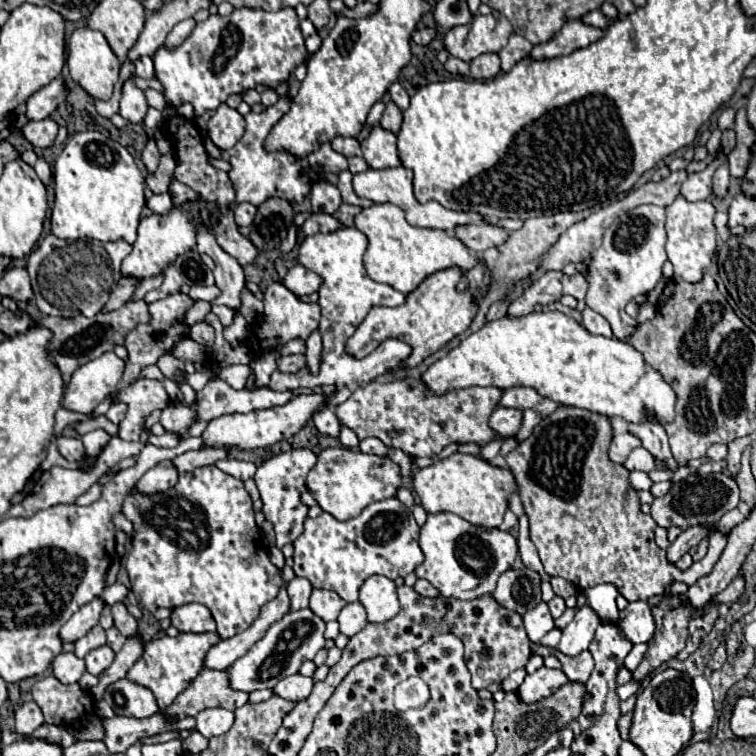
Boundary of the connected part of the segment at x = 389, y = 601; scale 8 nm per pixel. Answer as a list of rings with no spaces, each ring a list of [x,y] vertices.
[[[370,576],[360,586],[360,602],[368,612],[368,622],[386,622],[400,612],[396,584],[384,576]]]

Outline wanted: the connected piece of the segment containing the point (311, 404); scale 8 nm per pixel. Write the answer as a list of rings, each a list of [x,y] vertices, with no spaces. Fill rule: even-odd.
[[[302,394],[302,396],[294,396],[292,402],[286,402],[284,406],[272,406],[268,410],[252,410],[248,414],[224,414],[208,422],[206,430],[202,432],[204,446],[206,448],[240,448],[240,450],[272,446],[280,440],[288,440],[300,428],[304,428],[308,420],[312,418],[312,414],[324,408],[328,400],[330,396],[326,394],[306,394],[306,396]]]

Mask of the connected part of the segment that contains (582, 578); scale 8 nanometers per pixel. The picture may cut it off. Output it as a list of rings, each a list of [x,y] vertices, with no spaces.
[[[558,406],[550,416],[546,416],[532,434],[518,444],[508,456],[506,464],[510,466],[516,482],[520,486],[520,498],[524,504],[524,512],[530,520],[530,538],[538,550],[544,572],[548,576],[562,576],[574,582],[576,588],[588,588],[604,582],[612,582],[618,586],[620,594],[628,600],[648,600],[650,596],[664,594],[674,582],[682,582],[692,586],[698,578],[712,572],[718,562],[726,536],[716,532],[710,536],[708,554],[694,562],[688,570],[680,570],[676,564],[668,562],[668,556],[654,542],[656,522],[650,514],[640,510],[638,492],[630,486],[630,472],[624,470],[622,464],[614,464],[608,458],[608,446],[612,440],[612,424],[610,418],[602,414],[592,414],[590,410],[580,410],[574,406]]]

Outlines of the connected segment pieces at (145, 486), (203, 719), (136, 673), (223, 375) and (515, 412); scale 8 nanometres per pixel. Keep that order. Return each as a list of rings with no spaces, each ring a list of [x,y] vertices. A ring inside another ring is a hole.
[[[166,460],[154,468],[150,468],[138,482],[136,482],[136,490],[140,490],[140,494],[158,494],[164,492],[168,488],[172,488],[178,482],[178,472],[176,468]]]
[[[208,708],[196,716],[196,730],[206,738],[226,734],[232,728],[232,724],[234,724],[234,712],[226,708]]]
[[[180,632],[178,636],[170,638],[170,636],[164,636],[160,640],[154,640],[154,642],[148,642],[146,648],[144,648],[144,654],[142,658],[130,668],[128,672],[128,678],[136,684],[142,684],[146,688],[150,688],[158,700],[158,706],[160,710],[168,708],[176,696],[188,688],[188,684],[198,676],[198,672],[204,668],[204,658],[206,658],[206,652],[216,644],[220,642],[220,634],[218,632],[212,632],[212,634],[184,634]]]
[[[240,364],[240,366],[226,366],[226,368],[222,368],[216,376],[218,376],[220,380],[228,382],[234,390],[242,390],[250,372],[252,372],[250,366],[242,366],[242,364]]]
[[[498,406],[490,416],[490,426],[504,438],[516,436],[522,426],[522,410]]]

